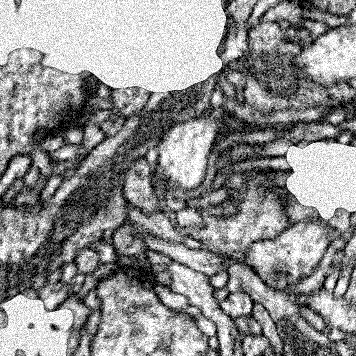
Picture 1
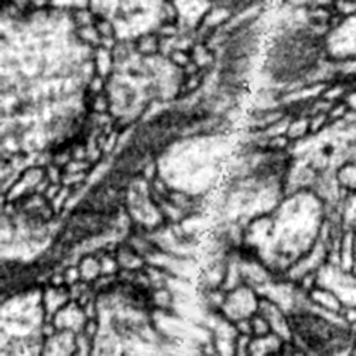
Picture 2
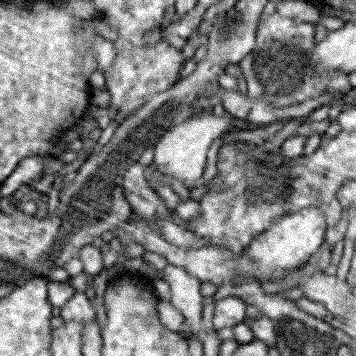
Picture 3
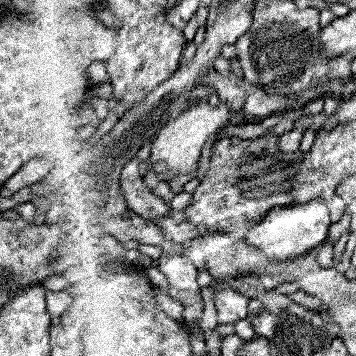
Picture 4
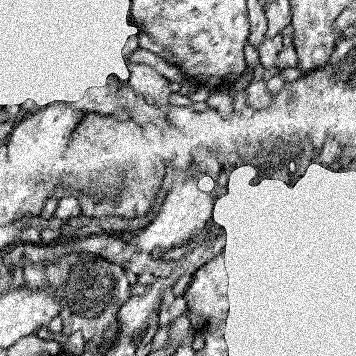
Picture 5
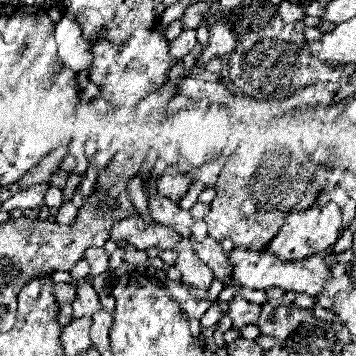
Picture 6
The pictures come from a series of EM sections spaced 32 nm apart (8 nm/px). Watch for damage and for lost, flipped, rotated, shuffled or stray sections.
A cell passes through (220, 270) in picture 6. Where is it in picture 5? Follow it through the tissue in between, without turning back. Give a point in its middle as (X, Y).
(142, 111)

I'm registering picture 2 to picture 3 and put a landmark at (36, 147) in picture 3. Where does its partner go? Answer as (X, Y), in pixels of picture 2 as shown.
(43, 157)

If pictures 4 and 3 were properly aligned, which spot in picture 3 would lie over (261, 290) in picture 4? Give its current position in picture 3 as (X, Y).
(261, 296)

